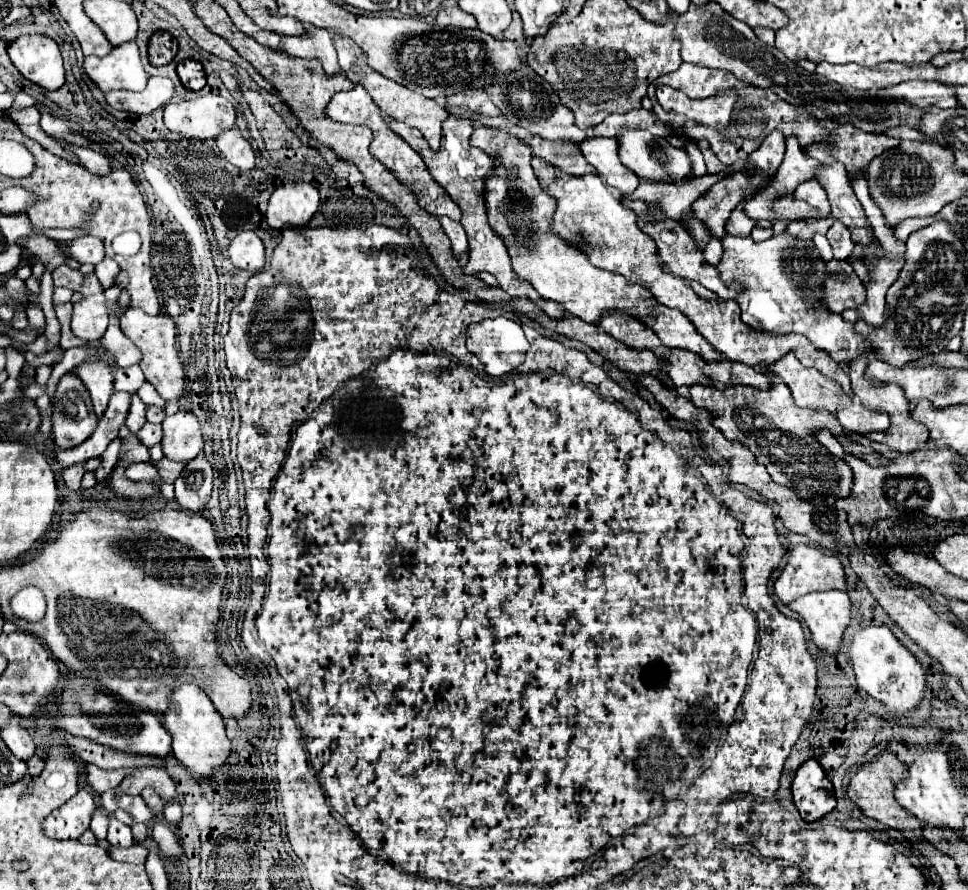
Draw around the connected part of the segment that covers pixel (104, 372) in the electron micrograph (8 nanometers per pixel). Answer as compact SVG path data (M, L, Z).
M89 361L87 365L81 365L81 369L75 369L75 373L85 381L85 387L89 389L93 399L93 409L101 419L107 409L109 397L113 395L111 367L103 365L103 361Z

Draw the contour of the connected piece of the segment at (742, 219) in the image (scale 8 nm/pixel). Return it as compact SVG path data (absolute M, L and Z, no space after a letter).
M745 199L737 205L737 209L731 213L725 229L731 233L731 235L741 235L741 237L747 237L753 229L753 225L757 223L757 219L751 219L747 213L745 213Z

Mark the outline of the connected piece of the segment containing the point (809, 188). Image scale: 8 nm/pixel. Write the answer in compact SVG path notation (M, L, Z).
M815 179L801 183L801 185L795 189L795 197L803 199L803 201L807 201L811 207L819 209L819 215L821 215L821 217L827 217L827 215L829 215L827 193L825 193L825 189L823 189Z

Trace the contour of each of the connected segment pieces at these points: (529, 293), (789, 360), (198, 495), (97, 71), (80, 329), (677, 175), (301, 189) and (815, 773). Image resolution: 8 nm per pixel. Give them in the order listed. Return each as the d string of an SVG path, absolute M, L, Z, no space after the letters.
M449 117L443 123L443 137L441 137L441 147L437 151L429 149L427 141L423 139L423 135L413 129L407 127L399 121L387 121L387 127L395 133L399 133L399 137L403 137L425 161L429 173L433 175L433 179L449 193L449 197L459 205L461 209L461 225L467 231L469 237L469 247L471 247L471 257L469 263L465 265L465 273L467 275L477 275L481 271L487 271L491 275L495 275L499 287L509 293L511 297L527 297L531 301L535 301L549 317L561 317L565 311L561 305L553 303L553 301L545 301L545 299L537 299L537 293L531 285L527 285L525 281L519 281L511 269L511 261L507 255L507 247L503 245L503 239L499 235L493 233L493 229L487 223L487 213L485 213L485 201L483 201L483 185L487 175L491 175L491 169L495 169L495 161L491 161L491 157L487 157L487 153L483 153L481 149L475 149L469 145L469 137L473 133L473 127L467 119L457 119L457 117Z
M787 353L787 355L783 355L781 359L777 359L775 363L771 363L769 371L775 373L775 375L779 375L779 377L785 381L785 385L791 389L793 399L795 399L795 403L797 403L799 407L827 409L829 413L833 413L833 415L839 419L839 423L841 423L843 429L847 429L847 431L855 431L855 433L865 435L865 433L873 433L873 431L885 431L885 429L889 427L889 417L887 417L887 413L877 413L877 411L865 409L859 401L847 397L833 379L825 377L825 375L819 373L817 369L807 369L807 367L803 367L793 353Z
M197 455L185 465L181 477L175 481L175 499L187 511L201 511L211 497L211 485L213 467L205 455Z
M135 41L113 47L109 55L101 59L95 55L85 57L83 69L103 93L109 93L113 89L141 91L147 83L147 73L141 65Z
M103 293L83 297L73 305L71 331L83 341L97 343L107 329L107 321L109 317L107 317L107 305Z
M623 129L619 137L619 157L627 169L631 169L637 177L655 181L655 183L675 183L693 177L693 165L687 157L685 149L677 149L667 143L667 139L655 141L649 131L643 129Z
M311 183L281 185L273 191L265 219L271 229L307 225L319 207L319 191Z
M805 761L793 779L793 799L805 821L817 821L835 809L833 785L819 761Z

